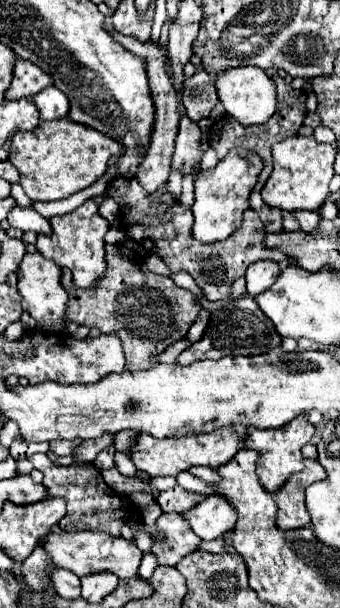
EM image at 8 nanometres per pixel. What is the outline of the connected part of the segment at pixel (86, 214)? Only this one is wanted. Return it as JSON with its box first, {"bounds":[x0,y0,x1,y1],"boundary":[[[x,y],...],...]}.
{"bounds":[37,200,109,288],"boundary":[[[87,200],[83,206],[77,210],[63,214],[63,216],[53,216],[49,218],[49,224],[53,228],[51,236],[39,236],[37,238],[37,250],[59,264],[61,268],[69,268],[73,272],[73,282],[79,288],[91,288],[97,284],[99,278],[103,278],[105,272],[105,242],[103,236],[109,230],[109,222],[97,212],[97,202]]]}

